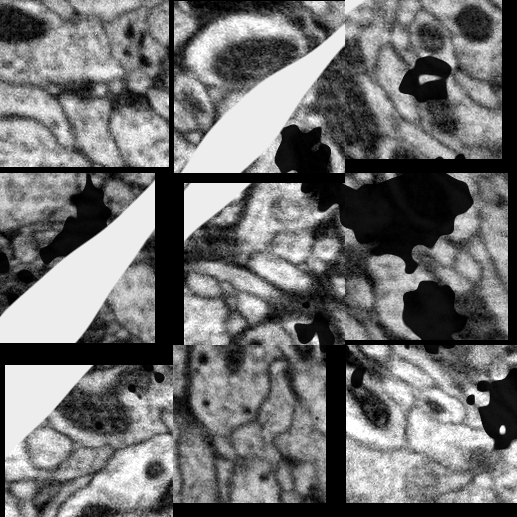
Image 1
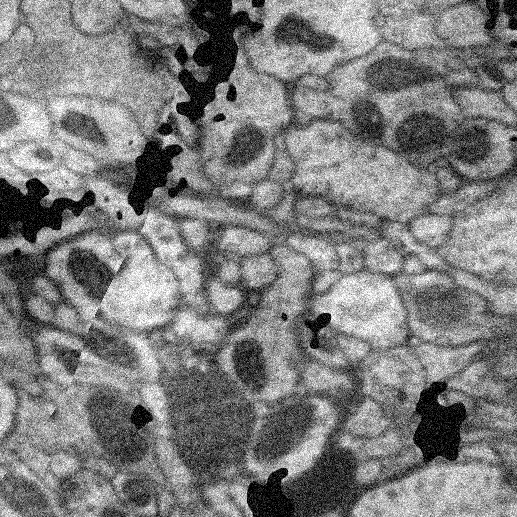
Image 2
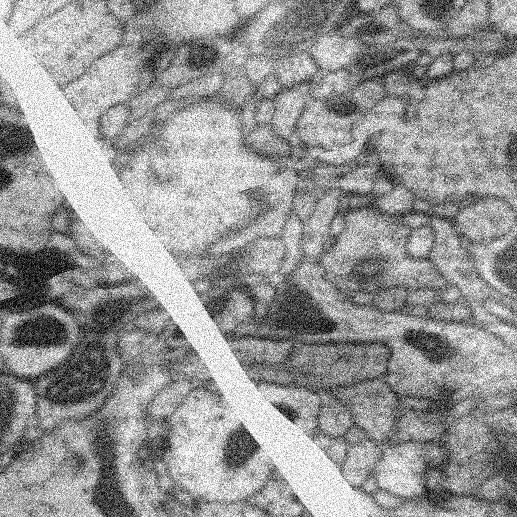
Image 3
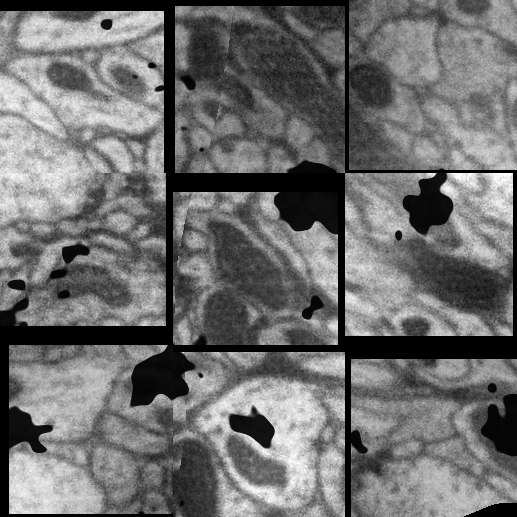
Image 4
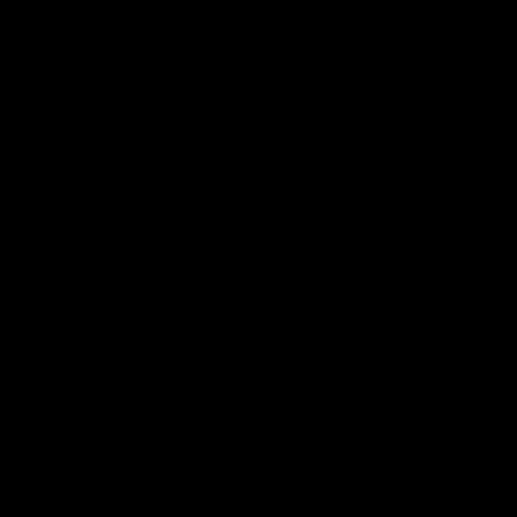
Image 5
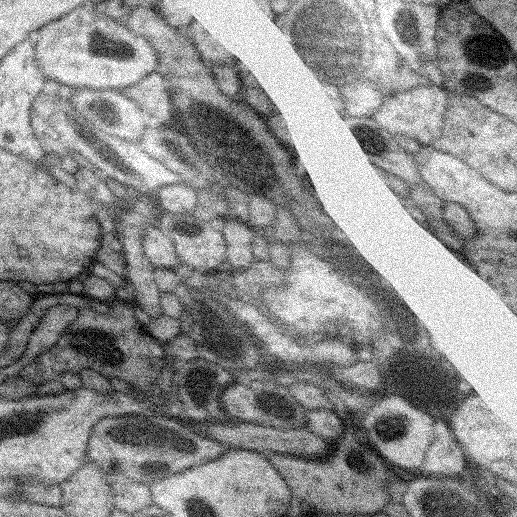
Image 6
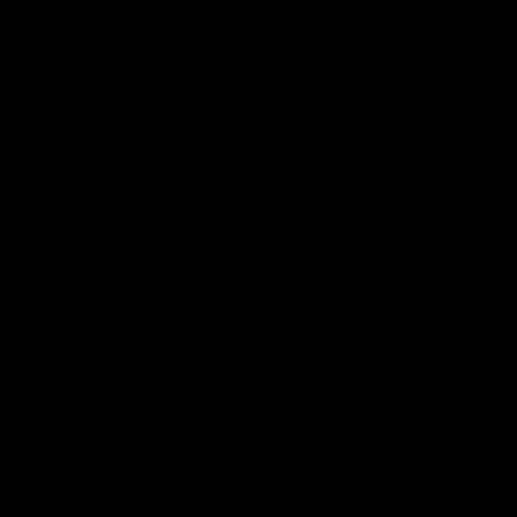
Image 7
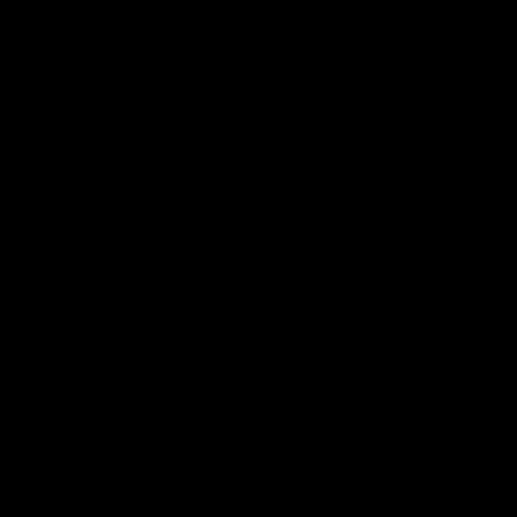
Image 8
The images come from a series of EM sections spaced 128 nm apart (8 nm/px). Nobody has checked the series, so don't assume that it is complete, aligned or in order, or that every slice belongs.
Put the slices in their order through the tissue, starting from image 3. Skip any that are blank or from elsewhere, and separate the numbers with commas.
3, 6, 4, 1, 2

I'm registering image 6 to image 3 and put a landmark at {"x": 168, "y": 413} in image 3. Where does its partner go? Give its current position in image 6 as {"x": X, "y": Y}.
{"x": 279, "y": 484}

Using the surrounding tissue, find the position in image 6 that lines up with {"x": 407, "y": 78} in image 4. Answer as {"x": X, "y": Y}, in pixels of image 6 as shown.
{"x": 415, "y": 146}

